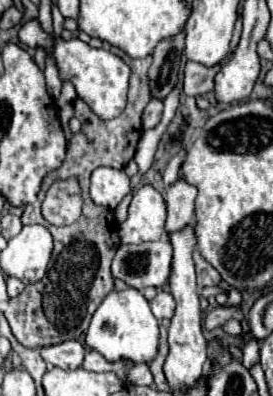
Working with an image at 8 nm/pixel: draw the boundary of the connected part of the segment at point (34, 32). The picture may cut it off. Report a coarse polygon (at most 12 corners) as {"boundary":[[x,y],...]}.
{"boundary":[[38,20],[24,24],[22,44],[50,48],[54,38],[42,32]]}

